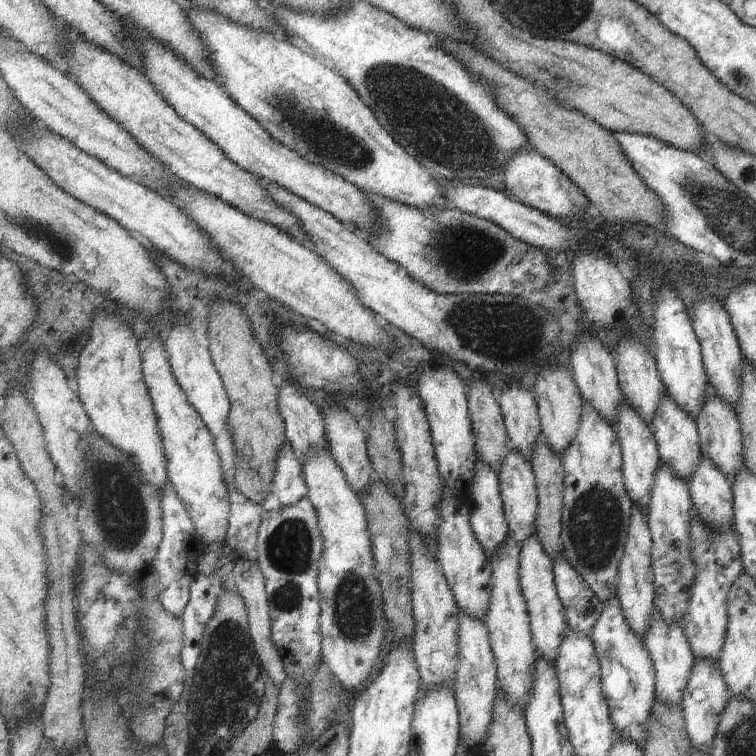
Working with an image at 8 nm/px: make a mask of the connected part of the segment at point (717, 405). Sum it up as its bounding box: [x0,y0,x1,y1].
[694,388,743,484]

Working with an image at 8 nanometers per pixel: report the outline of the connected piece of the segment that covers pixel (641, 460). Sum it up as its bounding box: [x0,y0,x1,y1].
[613,399,658,512]

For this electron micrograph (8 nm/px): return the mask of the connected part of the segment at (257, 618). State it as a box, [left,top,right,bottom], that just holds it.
[237,557,286,686]

